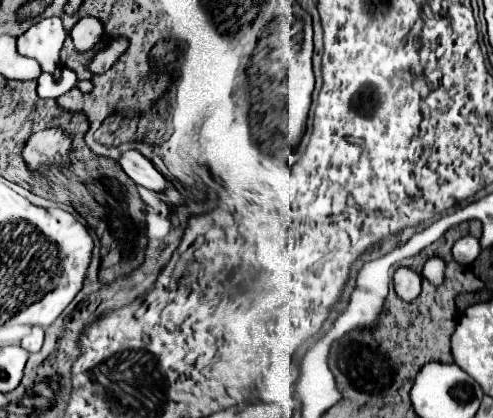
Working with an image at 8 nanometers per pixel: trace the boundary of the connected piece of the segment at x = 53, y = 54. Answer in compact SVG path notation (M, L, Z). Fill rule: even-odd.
M43 18L33 24L25 34L17 38L17 50L21 56L35 58L43 72L57 72L59 66L59 52L65 42L65 28L61 18Z

